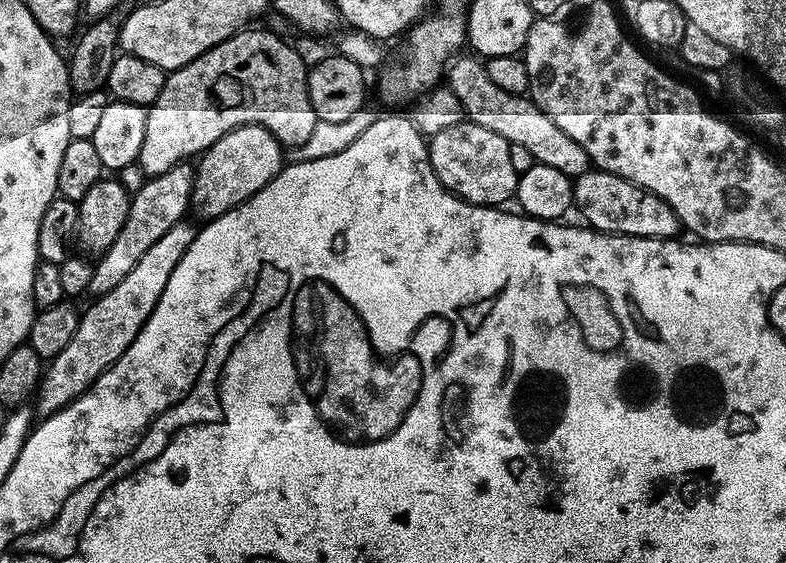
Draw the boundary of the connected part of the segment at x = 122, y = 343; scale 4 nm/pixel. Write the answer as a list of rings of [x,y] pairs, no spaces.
[[[181,222],[170,226],[150,250],[138,261],[138,266],[122,278],[122,283],[114,286],[110,294],[95,297],[92,305],[81,311],[78,330],[74,330],[74,338],[70,338],[66,350],[47,361],[43,369],[38,389],[34,394],[34,412],[37,417],[52,416],[62,410],[70,402],[74,402],[91,386],[111,364],[118,362],[122,354],[134,342],[134,338],[142,330],[142,326],[150,318],[154,306],[158,306],[158,298],[162,298],[162,290],[166,290],[166,282],[170,282],[170,274],[174,274],[174,266],[182,262],[182,254],[190,250],[190,242],[194,242],[198,231],[197,225]]]

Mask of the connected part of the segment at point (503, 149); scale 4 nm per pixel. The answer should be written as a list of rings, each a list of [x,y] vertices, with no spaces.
[[[465,122],[458,126],[449,126],[446,130],[438,130],[428,140],[428,157],[434,174],[440,179],[440,184],[453,192],[462,200],[469,200],[477,206],[504,206],[516,195],[518,174],[510,159],[510,144],[502,134],[494,134],[494,130],[486,130],[486,126],[478,126]]]

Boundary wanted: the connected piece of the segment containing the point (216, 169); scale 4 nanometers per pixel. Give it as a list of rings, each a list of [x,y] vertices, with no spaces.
[[[257,124],[230,130],[225,136],[218,138],[195,165],[191,211],[197,212],[204,222],[218,218],[258,194],[258,190],[269,184],[285,164],[285,149],[274,138],[274,134],[270,134],[270,130]]]

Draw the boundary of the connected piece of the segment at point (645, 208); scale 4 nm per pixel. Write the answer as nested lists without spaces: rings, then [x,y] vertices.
[[[589,170],[575,177],[572,185],[572,198],[575,211],[584,215],[583,223],[598,232],[610,232],[617,236],[649,236],[655,240],[667,240],[681,235],[682,225],[678,214],[670,210],[658,194],[648,192],[618,174]]]

